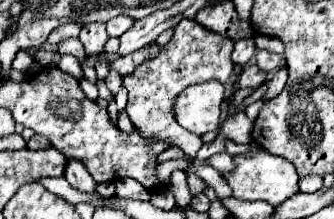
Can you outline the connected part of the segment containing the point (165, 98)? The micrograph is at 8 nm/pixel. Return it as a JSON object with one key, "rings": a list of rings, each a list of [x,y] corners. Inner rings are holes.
{"rings":[[[183,19],[173,29],[173,37],[167,45],[157,45],[161,51],[153,59],[145,59],[131,75],[123,77],[123,85],[129,91],[127,115],[139,135],[145,135],[153,141],[165,141],[181,147],[187,155],[195,157],[199,147],[203,145],[197,135],[191,135],[183,127],[177,125],[173,117],[173,101],[175,97],[189,85],[219,81],[225,83],[233,73],[233,41],[229,37],[217,35],[205,27],[201,27],[195,19]]]}

